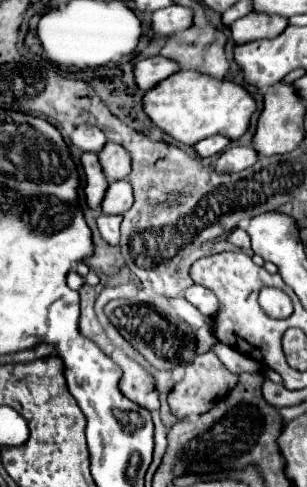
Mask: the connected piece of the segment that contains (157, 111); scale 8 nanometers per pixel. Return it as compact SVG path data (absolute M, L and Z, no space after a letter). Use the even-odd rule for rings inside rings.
M178 71L144 95L144 109L156 127L180 143L194 145L210 135L228 135L232 141L240 139L248 131L256 99L240 83L216 79L200 71Z

